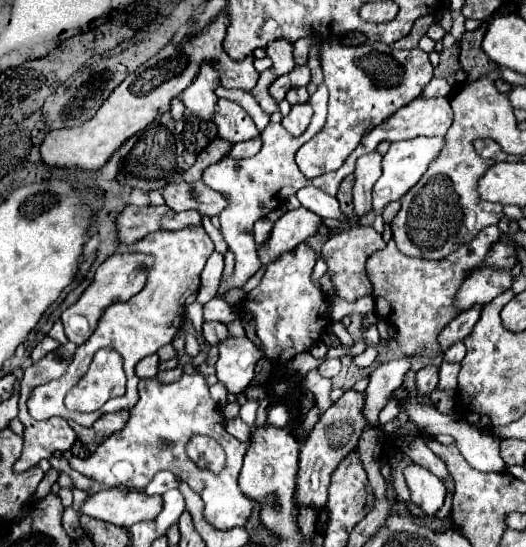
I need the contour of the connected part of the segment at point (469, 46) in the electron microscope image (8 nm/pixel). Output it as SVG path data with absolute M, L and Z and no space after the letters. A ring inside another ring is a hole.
M489 20L484 22L476 31L466 31L460 41L460 65L468 73L466 83L476 81L478 77L486 75L488 71L496 69L496 65L482 53L482 37L484 37Z

